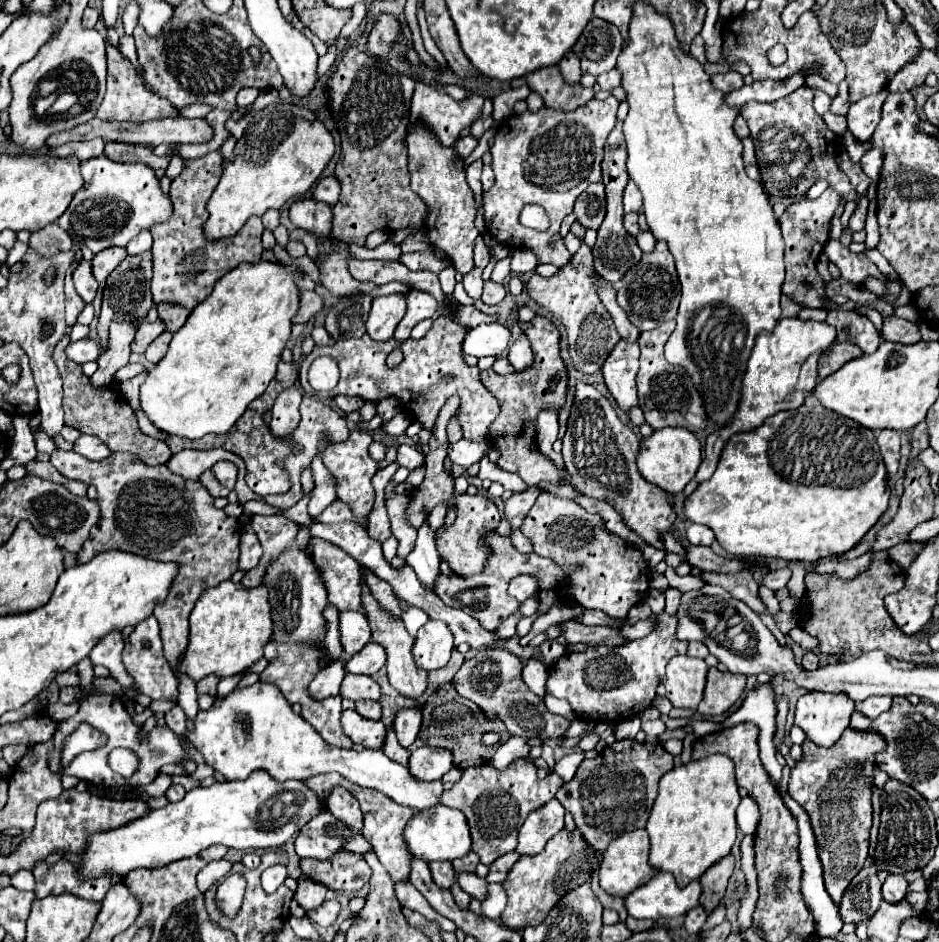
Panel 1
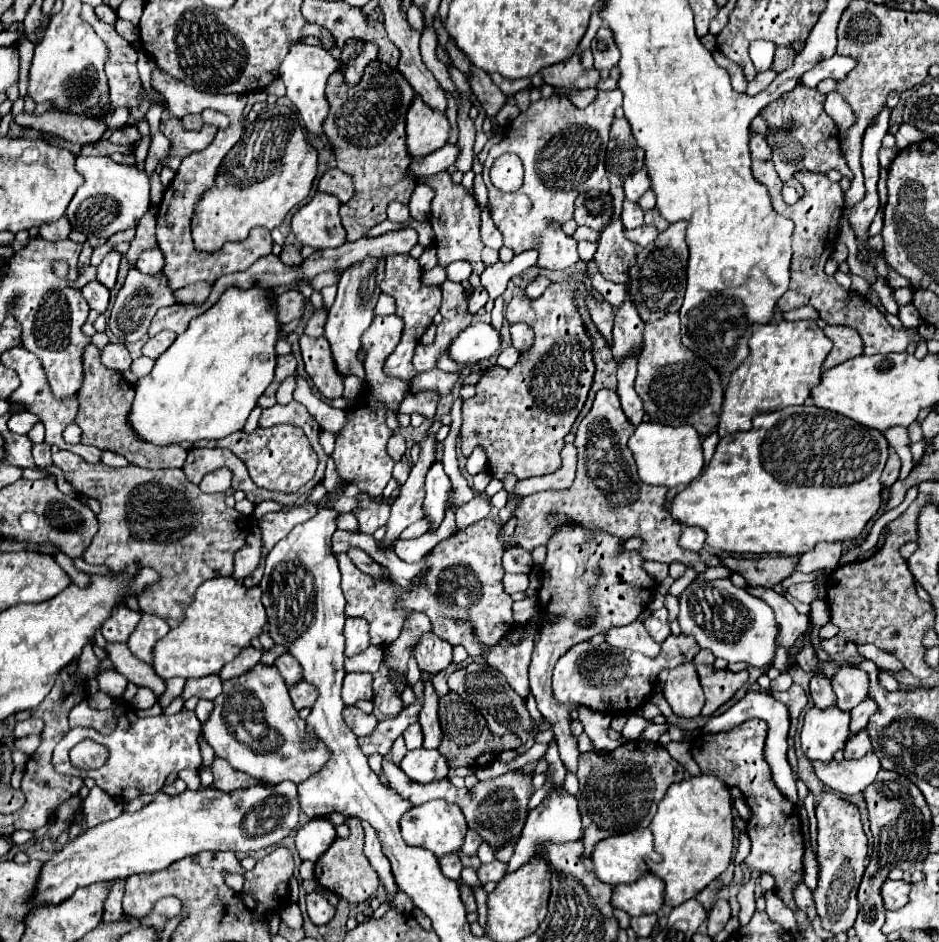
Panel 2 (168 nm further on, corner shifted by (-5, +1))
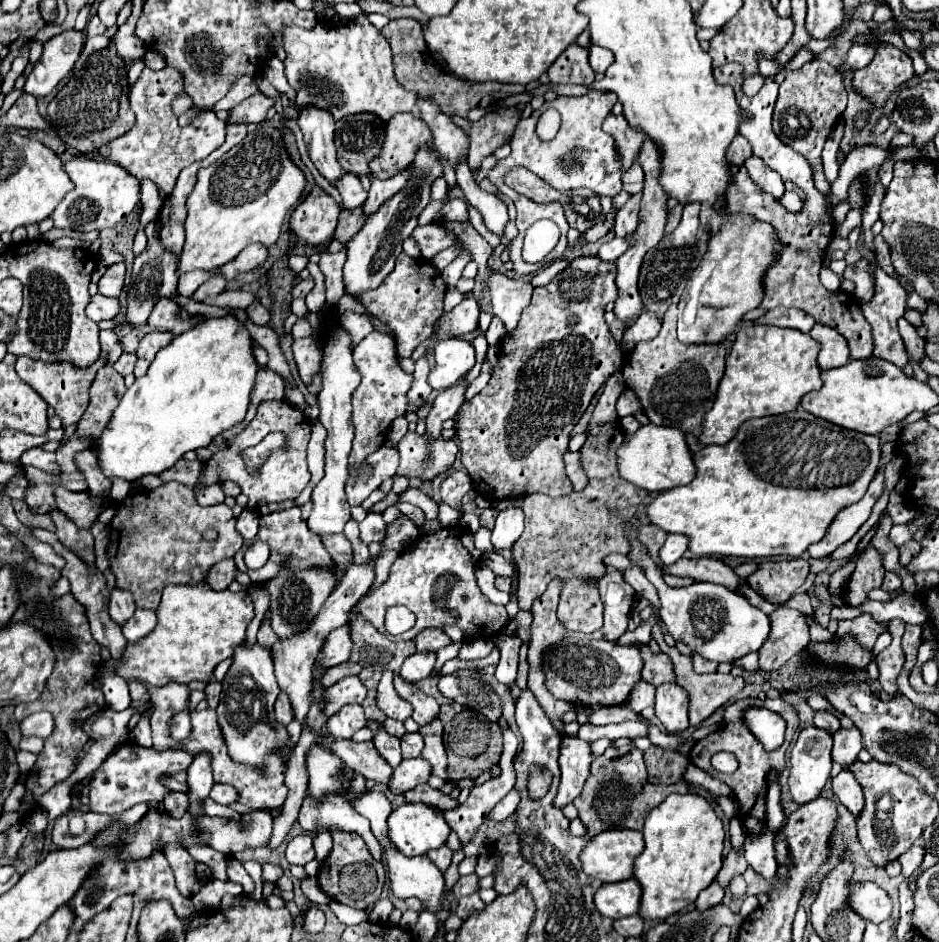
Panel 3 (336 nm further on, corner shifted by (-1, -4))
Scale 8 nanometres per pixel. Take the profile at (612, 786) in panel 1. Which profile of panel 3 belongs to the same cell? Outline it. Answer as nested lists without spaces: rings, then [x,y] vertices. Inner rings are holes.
[[[632,750],[628,756],[610,760],[610,758],[596,758],[592,762],[592,776],[586,780],[586,786],[582,794],[574,800],[574,806],[578,810],[580,820],[588,828],[588,836],[596,836],[604,830],[616,830],[616,828],[630,828],[630,830],[642,830],[646,816],[652,808],[656,808],[672,788],[650,784],[646,766],[642,760],[640,750]]]

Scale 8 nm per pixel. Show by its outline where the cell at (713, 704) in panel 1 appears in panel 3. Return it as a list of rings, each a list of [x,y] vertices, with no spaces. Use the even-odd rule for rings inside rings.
[[[656,623],[651,631],[652,638],[658,643],[660,650],[664,652],[664,654],[668,654],[670,656],[670,660],[674,662],[674,670],[676,670],[676,682],[688,692],[688,696],[690,696],[690,710],[688,710],[688,718],[690,718],[690,726],[698,726],[702,720],[706,720],[712,712],[716,712],[720,706],[724,706],[732,696],[736,696],[742,688],[744,688],[744,680],[742,678],[734,678],[732,674],[718,674],[718,672],[714,672],[714,674],[696,674],[694,670],[692,670],[692,660],[688,658],[688,656],[682,656],[676,648],[668,648],[668,644],[664,641],[663,633]]]

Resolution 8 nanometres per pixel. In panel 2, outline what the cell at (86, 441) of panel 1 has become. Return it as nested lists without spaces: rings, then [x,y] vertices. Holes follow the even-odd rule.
[[[102,451],[102,459],[100,459],[100,461],[106,463],[106,465],[110,465],[110,467],[122,467],[122,465],[128,465],[126,457],[122,457],[122,455],[118,455],[118,453],[112,453],[112,451]]]

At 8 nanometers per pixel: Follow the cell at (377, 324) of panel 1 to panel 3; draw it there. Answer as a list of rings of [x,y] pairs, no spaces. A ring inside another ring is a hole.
[[[370,332],[354,350],[354,366],[360,372],[360,384],[352,394],[352,422],[356,428],[354,446],[350,452],[350,472],[368,470],[366,456],[386,442],[386,434],[394,418],[406,412],[406,392],[412,384],[412,374],[406,374],[396,358],[396,344],[388,334]]]

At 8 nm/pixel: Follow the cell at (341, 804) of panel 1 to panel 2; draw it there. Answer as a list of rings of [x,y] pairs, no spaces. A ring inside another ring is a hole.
[[[348,817],[346,825],[350,827],[350,837],[348,839],[336,839],[328,851],[316,861],[316,881],[330,889],[332,893],[340,895],[342,899],[346,899],[348,903],[362,903],[366,899],[370,899],[376,889],[378,889],[378,875],[374,873],[372,865],[366,861],[366,855],[362,853],[362,845],[364,845],[364,831],[362,831],[362,821],[358,817]],[[318,865],[320,865],[320,875],[318,875]]]

